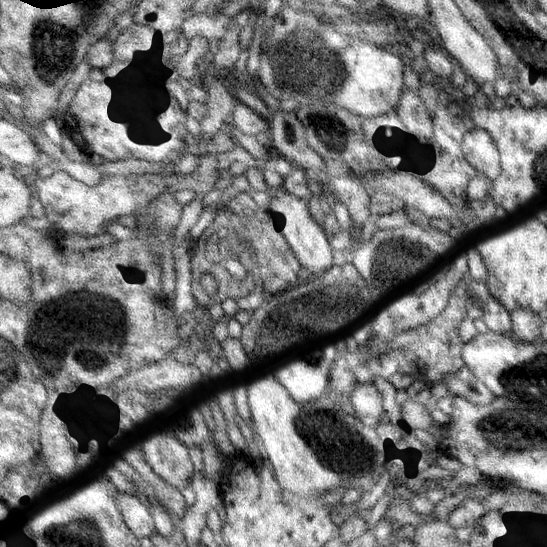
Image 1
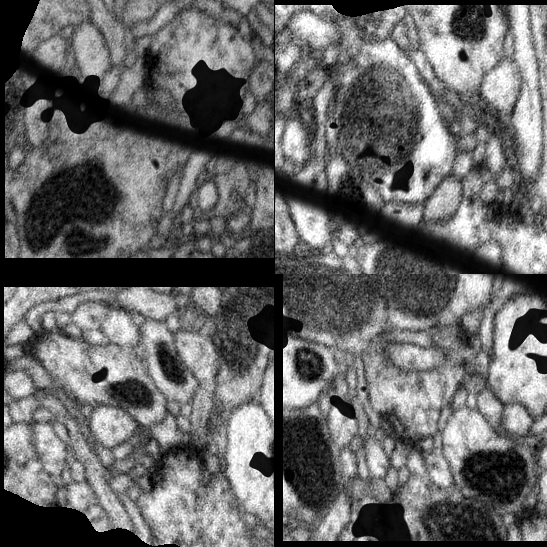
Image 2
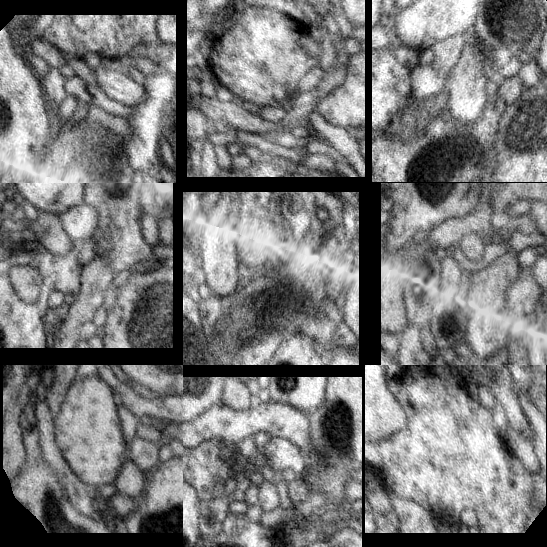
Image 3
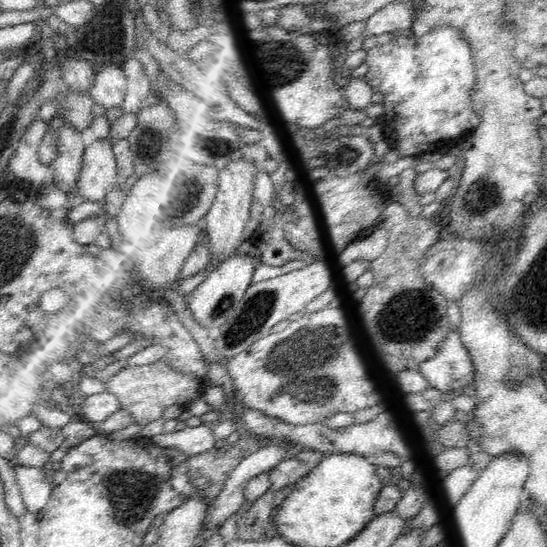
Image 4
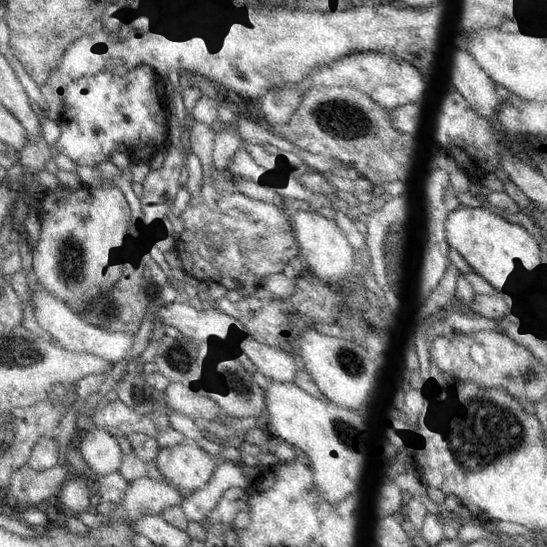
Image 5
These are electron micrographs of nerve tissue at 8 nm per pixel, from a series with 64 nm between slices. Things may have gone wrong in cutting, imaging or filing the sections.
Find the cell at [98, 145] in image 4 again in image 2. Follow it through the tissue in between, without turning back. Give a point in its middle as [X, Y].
[109, 425]

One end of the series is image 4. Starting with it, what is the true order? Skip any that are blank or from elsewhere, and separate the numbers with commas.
4, 5, 3, 1, 2

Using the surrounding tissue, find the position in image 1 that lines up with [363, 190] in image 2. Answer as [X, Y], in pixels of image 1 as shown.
[335, 119]

